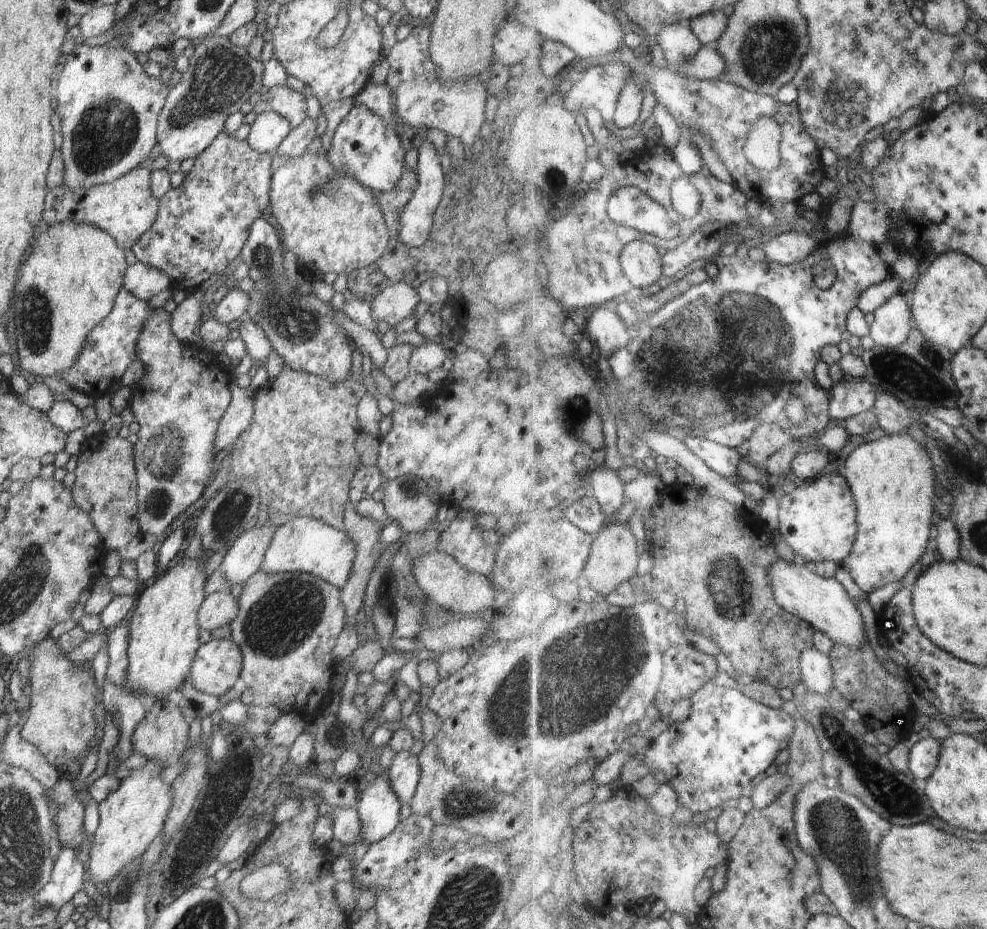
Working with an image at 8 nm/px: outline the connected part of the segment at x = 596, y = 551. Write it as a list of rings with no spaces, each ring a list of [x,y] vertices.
[[[610,521],[604,530],[596,536],[592,549],[592,558],[590,558],[588,568],[584,570],[584,574],[590,578],[592,586],[600,594],[608,596],[616,588],[620,587],[621,584],[624,584],[624,582],[634,580],[632,576],[638,574],[638,564],[640,564],[640,556],[638,556],[640,544],[628,523]]]

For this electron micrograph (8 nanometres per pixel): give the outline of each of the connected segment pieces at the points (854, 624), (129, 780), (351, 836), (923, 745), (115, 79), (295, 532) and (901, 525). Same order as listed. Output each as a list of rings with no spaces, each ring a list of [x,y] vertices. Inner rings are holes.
[[[782,558],[770,570],[778,602],[797,617],[809,620],[816,630],[828,632],[836,643],[851,647],[862,647],[868,642],[866,620],[854,602],[850,591],[839,576],[828,577],[814,572],[807,565],[799,566],[795,562],[784,562]]]
[[[148,760],[144,768],[134,769],[127,777],[119,780],[118,788],[110,792],[106,800],[102,800],[98,805],[99,825],[94,833],[94,845],[91,846],[89,859],[86,862],[86,867],[91,871],[92,879],[96,884],[113,879],[118,874],[118,870],[122,870],[124,866],[143,855],[146,848],[154,842],[154,838],[162,832],[168,811],[172,806],[172,788],[162,779],[162,770],[163,767],[158,762]]]
[[[324,804],[320,808],[320,813],[330,814],[333,822],[333,835],[336,839],[346,846],[354,846],[356,848],[354,850],[355,859],[353,865],[357,864],[369,849],[366,844],[362,844],[358,840],[358,836],[360,836],[360,818],[357,809],[334,808],[334,806]]]
[[[931,734],[918,741],[911,749],[909,758],[910,772],[915,778],[929,781],[940,766],[945,744]]]
[[[120,38],[101,46],[76,45],[66,58],[58,80],[56,112],[62,120],[60,152],[64,161],[64,186],[72,190],[90,190],[147,164],[148,154],[157,143],[157,120],[170,88],[159,77],[147,75],[136,55],[126,48]]]
[[[294,517],[277,527],[270,546],[266,549],[260,570],[278,572],[302,572],[328,581],[336,588],[344,588],[356,558],[355,542],[338,528],[332,528],[314,517]]]
[[[912,434],[886,435],[881,439],[864,443],[851,453],[845,464],[843,474],[853,488],[858,500],[858,548],[854,547],[847,565],[860,585],[868,595],[874,590],[880,590],[892,582],[898,584],[926,554],[931,541],[932,516],[936,513],[938,496],[936,495],[936,472],[934,463],[928,453],[928,448],[921,444]]]

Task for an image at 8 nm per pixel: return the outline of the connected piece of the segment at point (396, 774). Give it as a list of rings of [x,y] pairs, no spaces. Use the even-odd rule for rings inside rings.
[[[410,751],[396,752],[392,765],[386,771],[390,788],[402,804],[410,804],[420,780],[420,765],[417,756]]]

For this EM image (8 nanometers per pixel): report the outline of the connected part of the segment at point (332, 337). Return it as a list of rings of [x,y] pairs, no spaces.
[[[262,216],[250,227],[250,234],[242,247],[240,260],[248,266],[248,277],[254,281],[253,291],[248,293],[247,318],[250,318],[254,324],[258,324],[258,328],[262,328],[268,342],[283,358],[284,367],[318,376],[322,380],[330,380],[334,384],[342,382],[351,371],[352,348],[348,345],[348,334],[336,324],[334,312],[337,309],[332,303],[318,299],[314,293],[304,295],[296,292],[297,286],[294,286],[294,282],[284,272],[282,262],[286,249],[282,245],[281,236],[277,233],[277,230],[268,223],[266,216]]]

